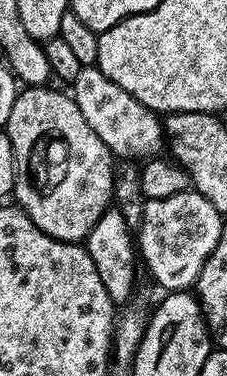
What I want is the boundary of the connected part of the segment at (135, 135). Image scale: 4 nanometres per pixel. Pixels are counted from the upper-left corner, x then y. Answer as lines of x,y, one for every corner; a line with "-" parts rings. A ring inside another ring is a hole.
95,65
82,67
79,76
73,80
71,89
87,125
94,129
114,156
146,159
162,152
160,149
164,148
165,138
160,118
141,102
136,101
135,97
131,97
125,89
119,88
119,85
107,78

